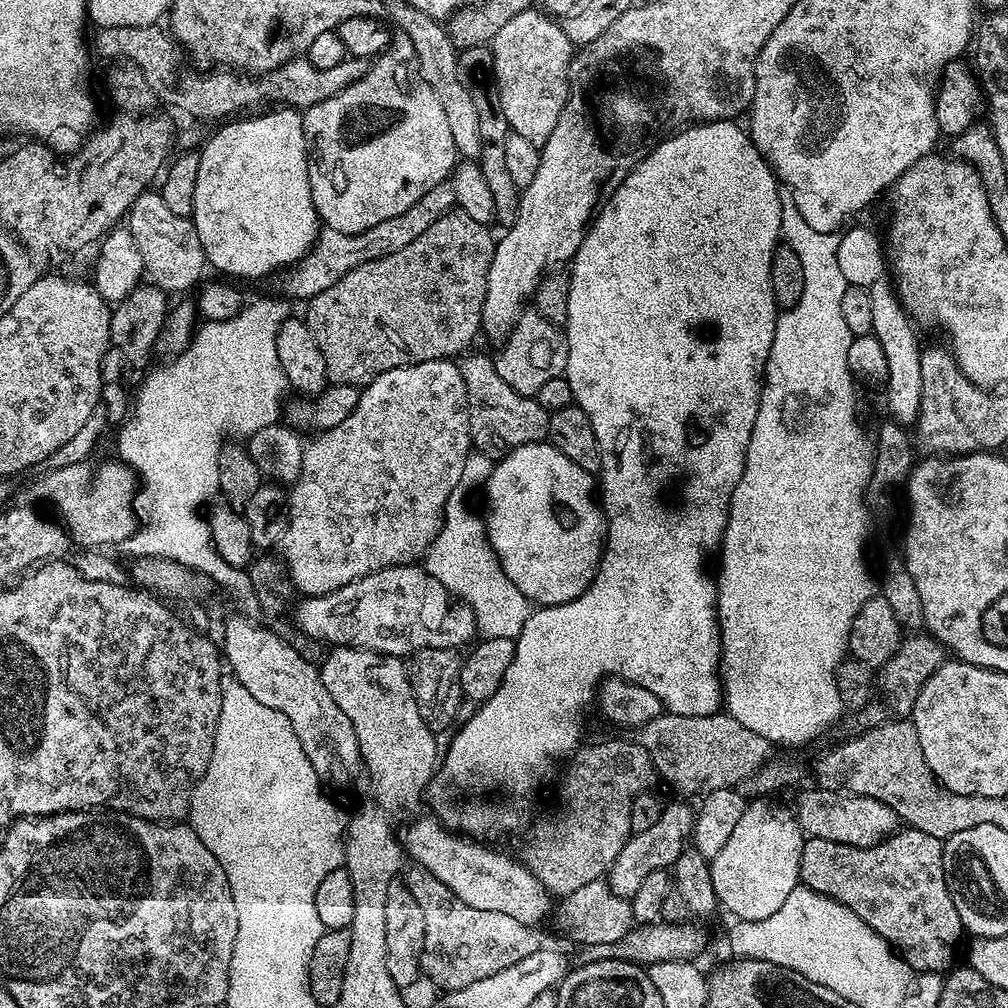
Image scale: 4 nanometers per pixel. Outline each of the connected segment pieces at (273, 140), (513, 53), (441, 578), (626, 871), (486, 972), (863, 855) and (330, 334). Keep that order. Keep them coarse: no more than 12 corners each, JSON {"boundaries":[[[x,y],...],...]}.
{"boundaries":[[[304,117],[224,122],[190,217],[208,264],[256,280],[311,250]],[[540,10],[492,43],[509,129],[542,146],[568,101],[574,45]],[[468,453],[422,557],[481,637],[515,640],[533,605],[506,578],[468,495],[493,457]],[[665,803],[650,830],[633,832],[606,874],[630,898],[654,870],[678,862],[693,805]],[[430,870],[408,889],[426,921],[420,970],[456,992],[536,952],[535,931],[474,910]],[[813,836],[799,883],[858,914],[917,973],[966,936],[944,841]],[[453,210],[307,301],[332,384],[456,358],[496,249]]]}

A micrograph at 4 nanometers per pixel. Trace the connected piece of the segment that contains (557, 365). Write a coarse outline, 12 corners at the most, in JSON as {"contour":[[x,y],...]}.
{"contour":[[521,312],[494,356],[522,396],[568,367],[565,333]]}

